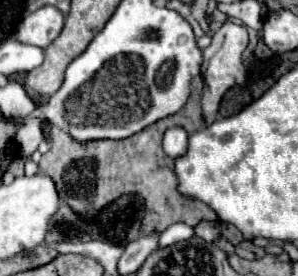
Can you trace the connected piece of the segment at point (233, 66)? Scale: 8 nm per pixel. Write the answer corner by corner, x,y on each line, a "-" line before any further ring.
227,21
221,25
221,29
213,35
213,43
203,49
203,79
205,79
205,89
203,89
203,113
207,123
215,119
215,113
219,109
221,97
233,87
233,85
243,85
249,81
249,73
241,61
243,51
247,49
247,29
243,25
237,25
233,21

